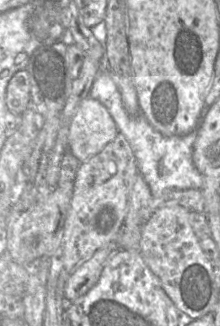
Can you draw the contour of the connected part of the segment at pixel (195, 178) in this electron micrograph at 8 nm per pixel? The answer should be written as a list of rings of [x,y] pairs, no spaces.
[[[101,69],[97,74],[89,97],[99,101],[109,111],[118,132],[129,142],[137,162],[138,171],[149,185],[152,197],[159,197],[170,190],[201,189],[203,178],[193,164],[193,145],[198,129],[184,136],[166,137],[156,131],[145,116],[140,113],[131,116],[123,106],[122,97],[109,69]]]

